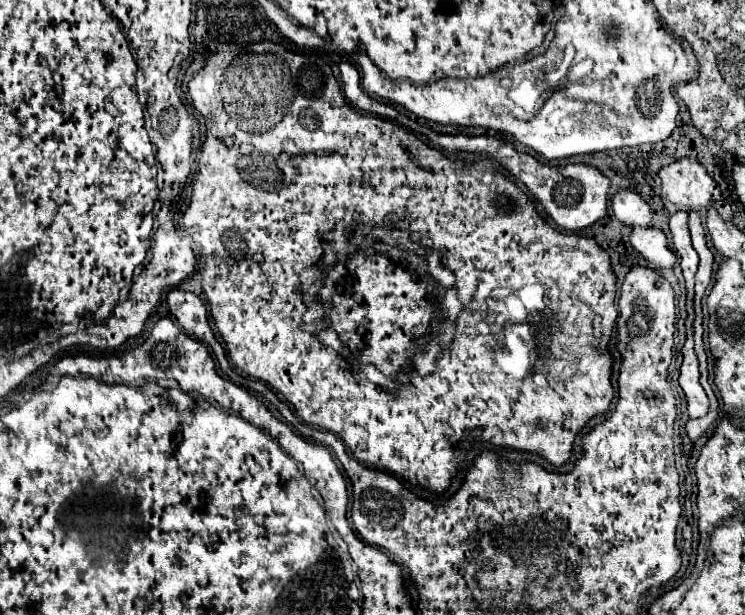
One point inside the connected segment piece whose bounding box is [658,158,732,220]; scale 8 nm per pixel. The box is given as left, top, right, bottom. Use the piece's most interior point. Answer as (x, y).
(685, 183)

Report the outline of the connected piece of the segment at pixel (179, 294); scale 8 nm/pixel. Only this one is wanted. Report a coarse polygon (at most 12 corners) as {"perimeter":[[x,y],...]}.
{"perimeter":[[184,290],[168,292],[170,312],[194,338],[208,344],[220,370],[244,386],[224,356],[204,302]]}

